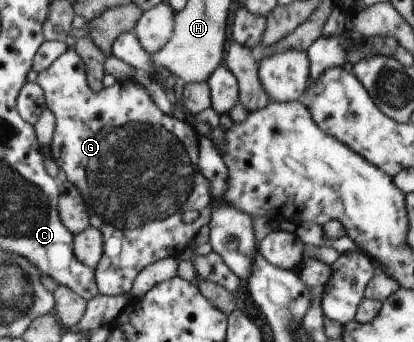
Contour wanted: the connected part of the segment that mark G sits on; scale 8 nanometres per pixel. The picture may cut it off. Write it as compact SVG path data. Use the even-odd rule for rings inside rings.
M73 48L63 52L49 68L38 72L36 83L43 89L47 109L55 114L56 125L52 141L49 144L52 160L58 165L58 168L65 172L67 175L66 180L69 180L71 184L77 185L82 190L83 197L87 201L87 205L89 205L90 226L99 228L105 238L103 264L98 264L93 272L97 277L98 288L102 294L126 296L133 290L134 279L150 264L170 256L187 256L187 252L191 252L191 248L195 248L195 244L199 244L199 236L203 236L203 228L207 228L207 224L211 224L213 195L211 194L210 180L203 176L202 169L199 168L199 136L196 134L194 127L186 120L179 120L163 114L153 102L153 99L149 98L145 88L139 82L135 82L134 79L123 79L117 81L111 87L102 88L101 91L95 92L87 81L86 66L83 64L83 59ZM191 210L199 212L199 218L193 224L185 224L183 222L183 213Z

